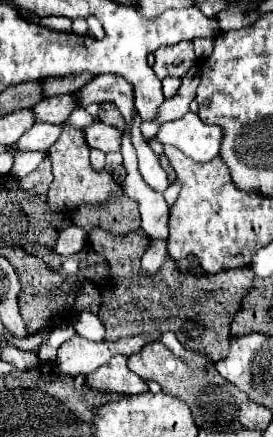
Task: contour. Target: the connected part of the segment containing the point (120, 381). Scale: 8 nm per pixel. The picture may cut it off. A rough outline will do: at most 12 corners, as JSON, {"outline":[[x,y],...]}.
{"outline":[[117,355],[87,375],[101,393],[141,395],[147,381]]}

